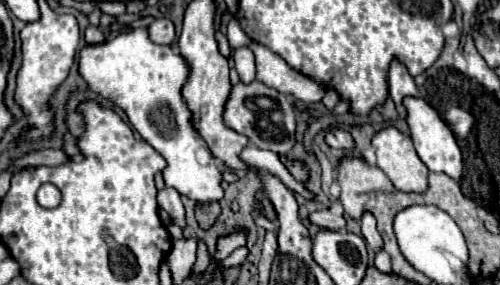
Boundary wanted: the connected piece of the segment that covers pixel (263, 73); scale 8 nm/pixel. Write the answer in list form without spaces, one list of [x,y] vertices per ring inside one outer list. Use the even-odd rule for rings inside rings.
[[[252,42],[250,50],[256,56],[256,80],[304,102],[320,102],[324,98],[326,90],[320,88],[316,80],[308,80],[308,76],[300,76],[300,72],[288,68],[286,60],[276,56],[270,48]]]

